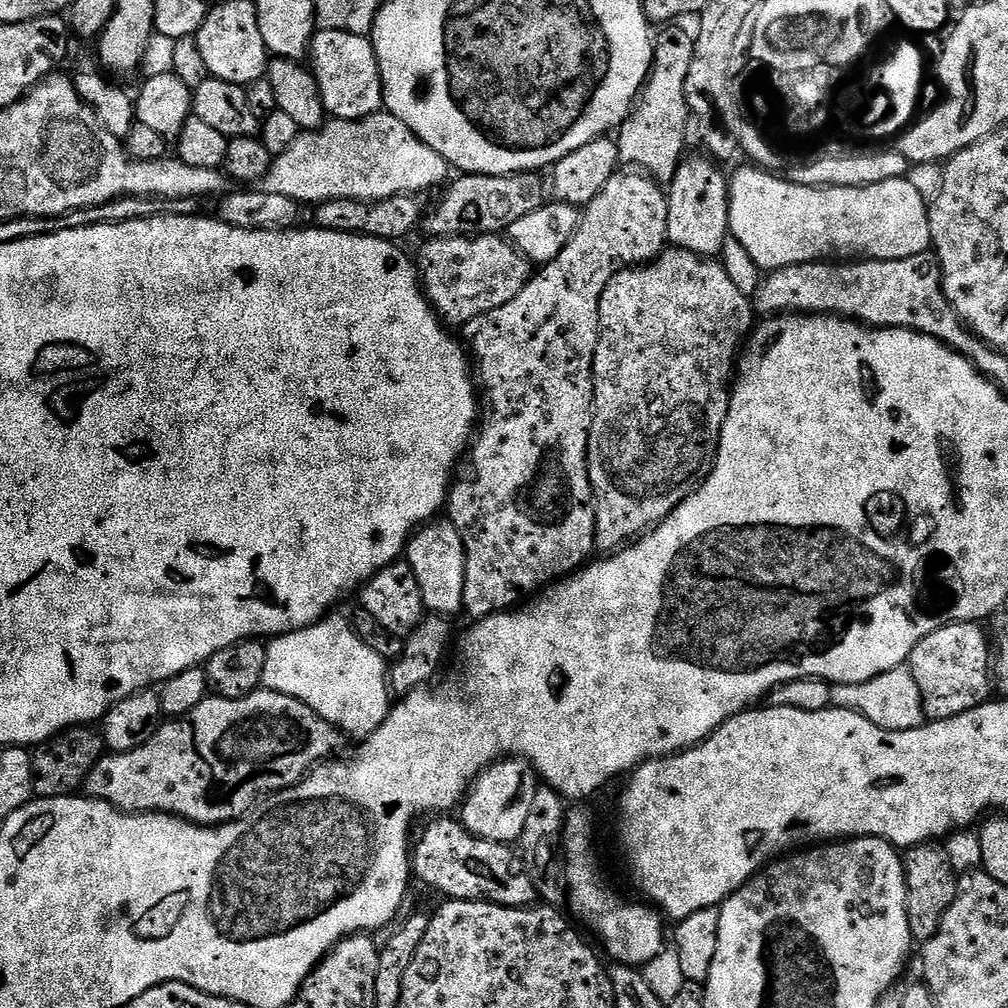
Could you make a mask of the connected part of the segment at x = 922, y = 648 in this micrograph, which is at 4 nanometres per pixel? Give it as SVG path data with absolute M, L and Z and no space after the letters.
M979 623L975 624L947 624L934 634L922 638L918 646L914 646L912 655L908 657L907 667L914 674L914 682L918 682L918 690L922 694L924 715L929 721L954 718L966 710L974 710L985 703L994 692L994 676L990 669L994 664L994 652L990 647L990 636L984 632Z

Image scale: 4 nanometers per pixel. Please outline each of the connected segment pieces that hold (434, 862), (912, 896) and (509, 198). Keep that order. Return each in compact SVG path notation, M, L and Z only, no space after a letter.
M436 818L433 824L426 825L420 841L417 844L415 841L411 849L412 871L417 881L420 879L422 883L429 884L434 891L441 892L441 897L449 900L486 900L507 908L526 908L537 903L534 882L526 870L521 853L513 845L471 836L459 819L444 819L448 818Z
M940 842L915 844L903 853L902 859L906 874L906 914L910 922L910 934L913 941L923 942L938 932L946 910L950 910L956 897L958 874L954 866L950 866L950 854L946 854Z
M515 172L505 176L460 174L457 177L447 185L448 193L441 198L440 205L433 212L431 209L422 221L422 228L428 231L429 237L500 234L518 222L522 214L530 214L530 210L538 210L546 202L546 180L540 172Z

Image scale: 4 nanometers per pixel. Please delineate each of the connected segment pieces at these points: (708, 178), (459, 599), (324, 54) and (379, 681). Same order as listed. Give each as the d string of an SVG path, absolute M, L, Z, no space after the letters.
M707 154L689 155L678 166L672 183L667 185L668 198L668 238L667 243L674 248L690 250L699 256L716 258L723 253L724 240L729 237L728 205L729 177L719 163Z
M440 518L417 528L408 542L406 559L410 570L414 570L414 578L418 578L422 602L431 615L453 618L464 612L466 550L451 520Z
M321 27L312 35L308 56L312 73L318 82L325 113L331 119L361 120L384 108L382 74L376 51L368 36Z
M329 614L308 628L299 628L297 632L285 632L284 635L275 637L268 644L263 687L290 698L298 698L298 702L310 706L314 714L326 718L326 722L349 737L372 736L374 730L378 730L378 726L382 726L382 722L388 717L390 707L390 672L386 662L378 654L374 654L374 650L370 650L370 646L366 646L362 638L358 638L358 634L340 614Z

